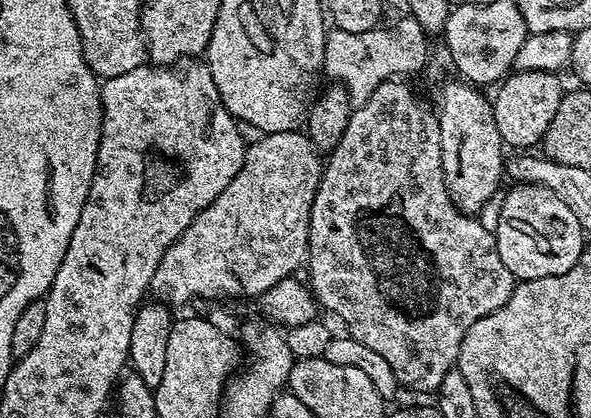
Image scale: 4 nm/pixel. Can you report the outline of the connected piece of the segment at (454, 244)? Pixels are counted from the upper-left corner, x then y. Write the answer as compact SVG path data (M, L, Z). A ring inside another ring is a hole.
M393 78L382 82L380 86L359 106L353 107L348 125L336 148L331 149L329 158L323 165L320 174L320 185L314 194L314 206L310 214L310 230L308 231L308 255L306 257L307 283L317 305L328 312L333 312L345 324L347 335L353 340L362 342L362 346L370 346L377 354L386 358L390 370L394 370L397 385L413 388L416 392L435 393L442 378L451 368L457 367L460 358L462 338L466 338L466 330L478 322L478 318L486 318L498 306L506 306L518 283L515 276L506 270L506 262L498 255L498 246L493 229L488 228L480 218L468 216L454 202L448 193L442 170L442 138L440 137L440 121L433 105L424 100L407 84L407 79Z

